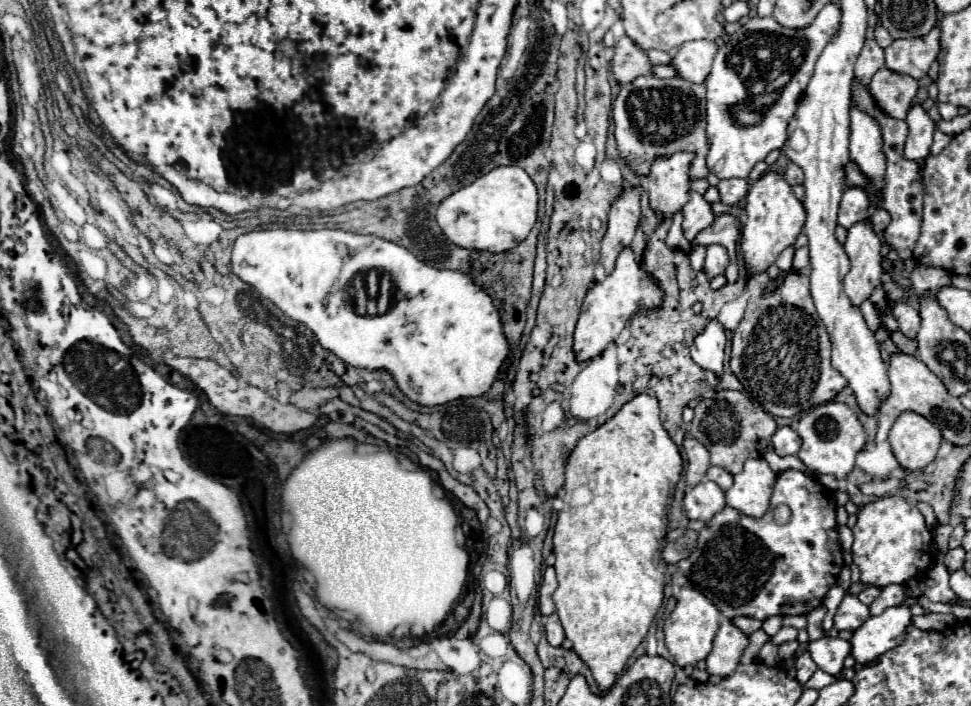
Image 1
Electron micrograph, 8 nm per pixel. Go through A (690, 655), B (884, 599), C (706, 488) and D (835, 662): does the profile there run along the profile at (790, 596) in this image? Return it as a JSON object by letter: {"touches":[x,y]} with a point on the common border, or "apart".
{"A":{"touches":[705,597]},"B":"apart","C":{"touches":[716,513]},"D":"apart"}

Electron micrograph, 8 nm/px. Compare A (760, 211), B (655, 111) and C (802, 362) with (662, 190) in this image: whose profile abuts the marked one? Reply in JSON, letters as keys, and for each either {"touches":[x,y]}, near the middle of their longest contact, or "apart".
{"A":"apart","B":{"touches":[671,155]},"C":"apart"}

